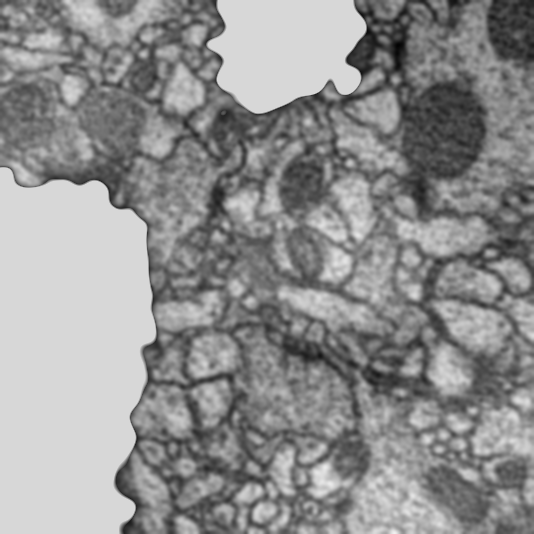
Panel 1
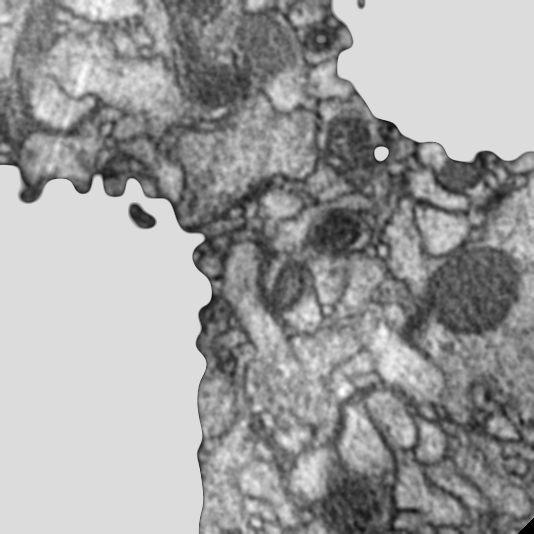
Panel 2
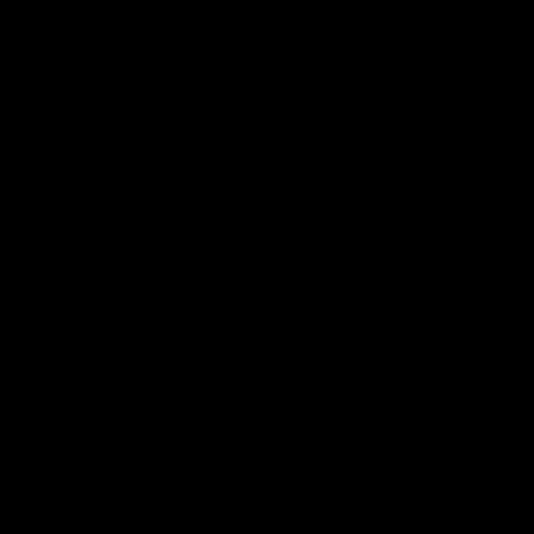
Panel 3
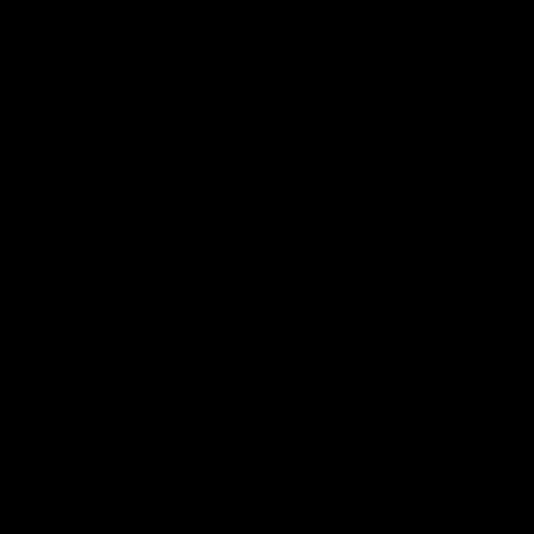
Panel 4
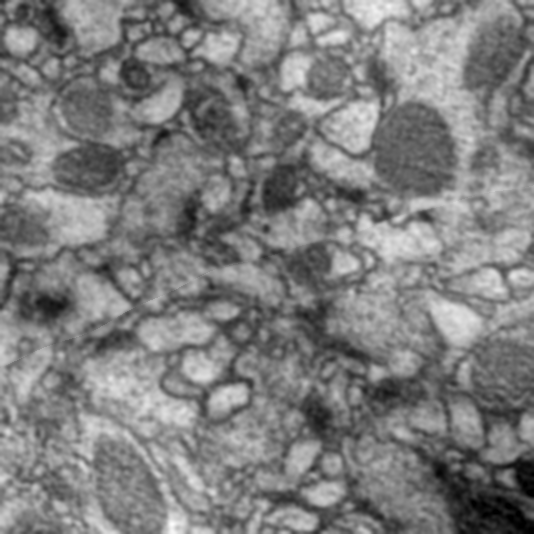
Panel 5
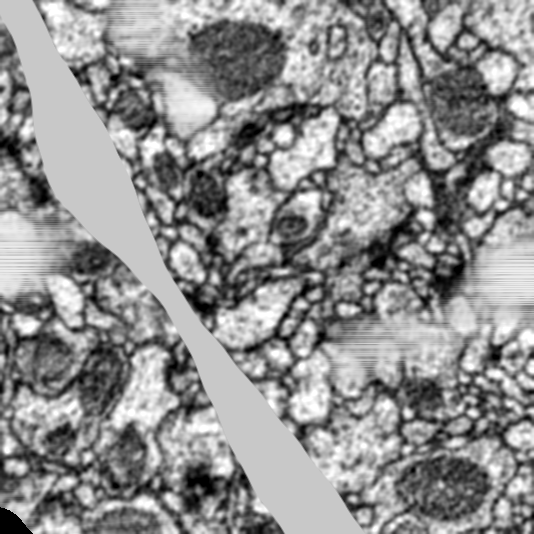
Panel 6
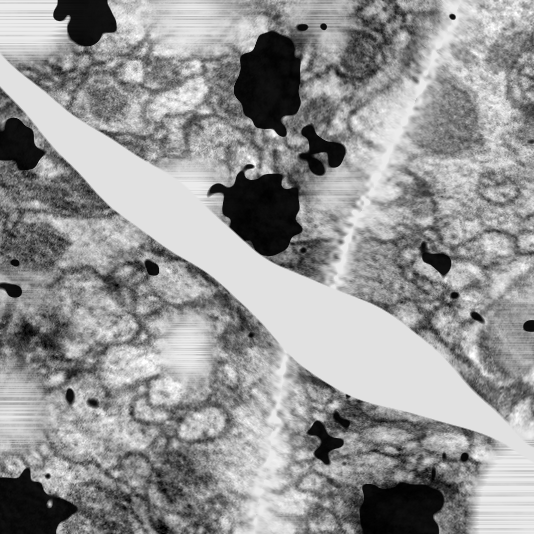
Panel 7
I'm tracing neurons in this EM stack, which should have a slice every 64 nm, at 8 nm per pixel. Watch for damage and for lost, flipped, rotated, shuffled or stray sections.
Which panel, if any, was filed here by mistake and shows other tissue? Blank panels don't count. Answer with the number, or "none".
none

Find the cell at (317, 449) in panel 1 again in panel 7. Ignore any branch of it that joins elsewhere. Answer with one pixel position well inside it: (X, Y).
(312, 483)

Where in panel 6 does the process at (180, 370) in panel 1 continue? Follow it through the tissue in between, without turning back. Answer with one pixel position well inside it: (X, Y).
(359, 408)

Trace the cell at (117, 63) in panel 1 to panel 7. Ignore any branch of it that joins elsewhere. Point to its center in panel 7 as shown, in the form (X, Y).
(133, 74)

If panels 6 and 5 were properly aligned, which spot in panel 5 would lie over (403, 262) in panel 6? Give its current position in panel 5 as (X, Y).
(327, 373)

